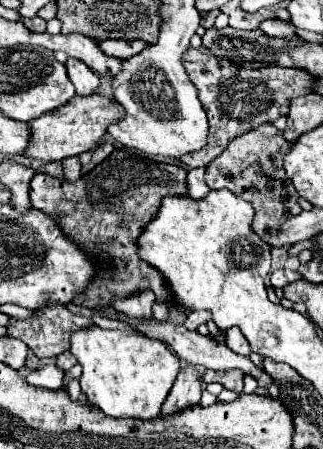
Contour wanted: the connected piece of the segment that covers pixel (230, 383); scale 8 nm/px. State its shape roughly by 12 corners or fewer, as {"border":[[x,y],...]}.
{"border":[[207,370],[203,382],[219,382],[227,390],[243,392],[243,372]]}

